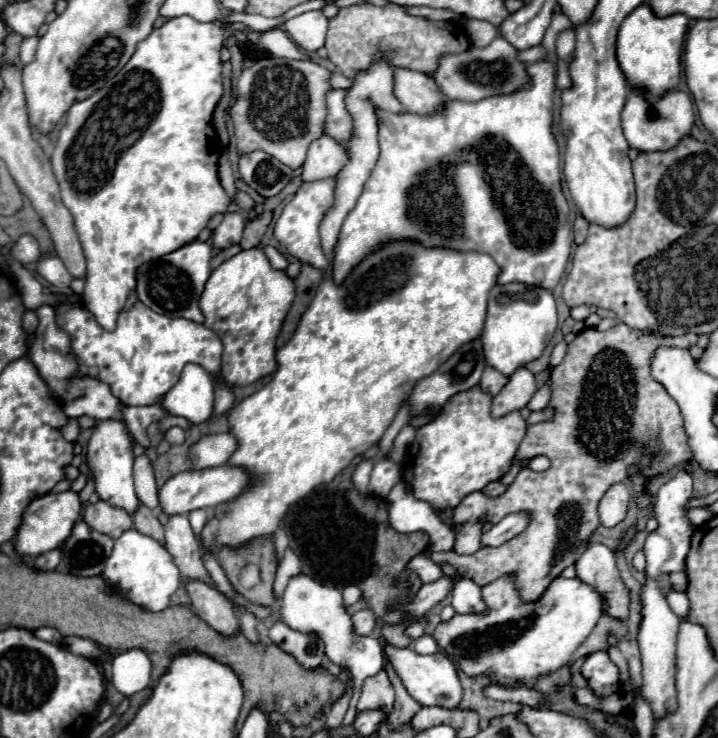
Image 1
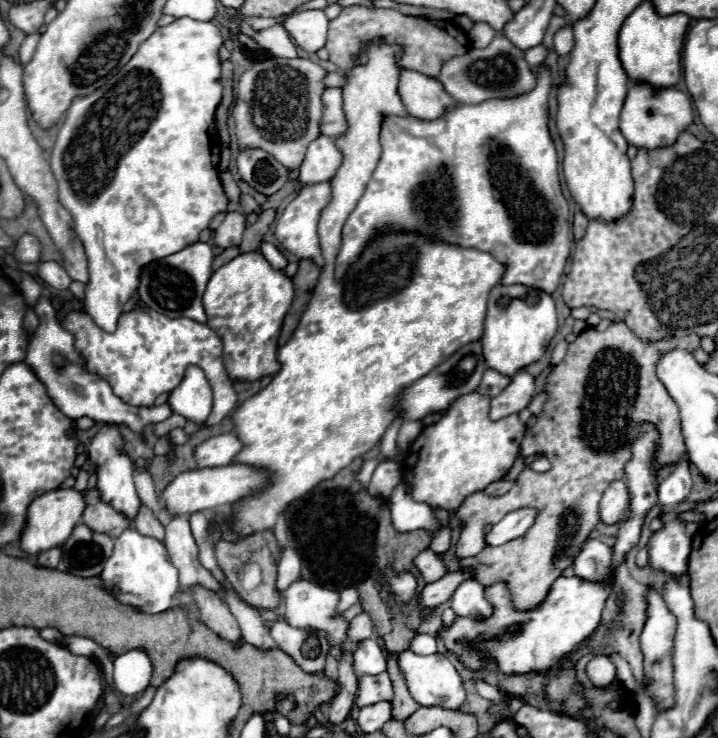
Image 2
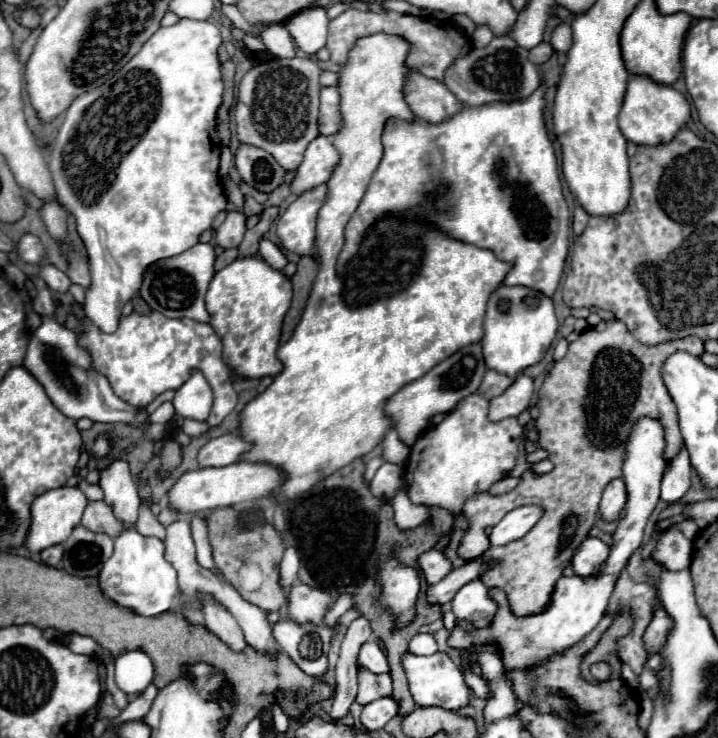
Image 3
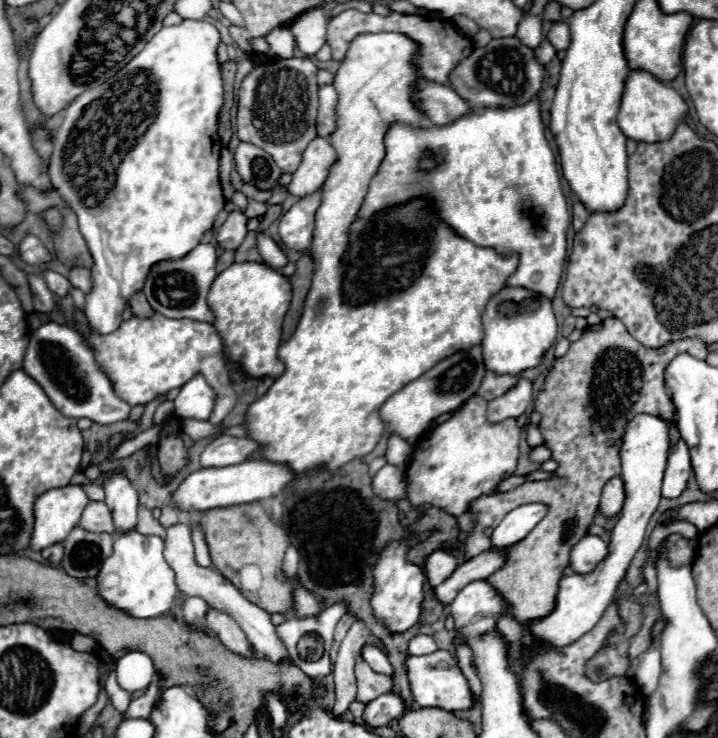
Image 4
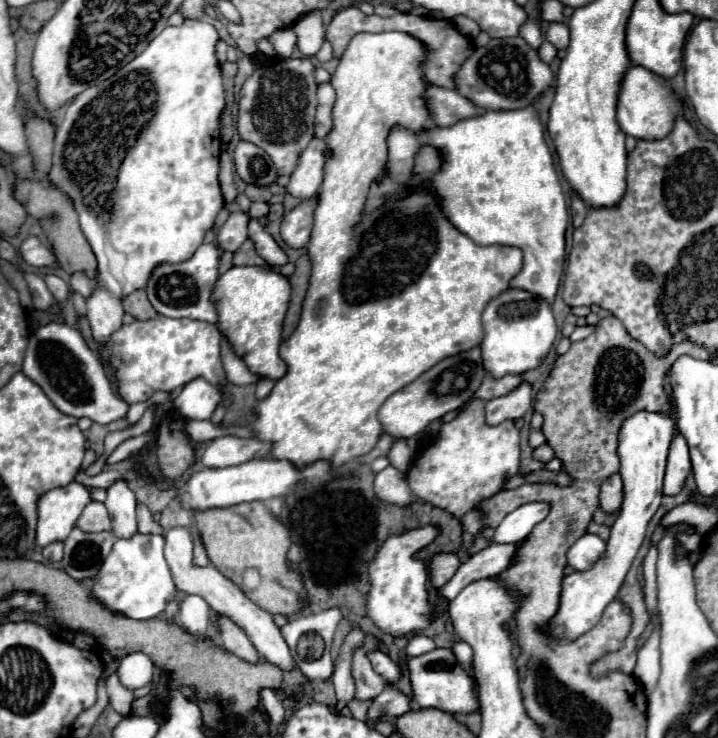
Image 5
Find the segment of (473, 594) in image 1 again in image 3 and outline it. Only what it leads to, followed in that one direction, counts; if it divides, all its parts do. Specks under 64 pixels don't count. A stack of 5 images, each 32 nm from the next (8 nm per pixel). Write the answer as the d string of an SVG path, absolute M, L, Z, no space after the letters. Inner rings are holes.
M480 580L464 584L452 598L450 608L458 620L470 620L478 628L488 626L496 614L496 602L488 598L488 588Z

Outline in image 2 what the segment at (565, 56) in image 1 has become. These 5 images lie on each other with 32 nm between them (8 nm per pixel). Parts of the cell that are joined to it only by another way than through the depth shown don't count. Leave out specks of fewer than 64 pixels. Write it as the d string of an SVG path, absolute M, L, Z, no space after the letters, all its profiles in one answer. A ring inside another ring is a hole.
M566 26L562 30L556 32L554 36L554 48L558 52L558 56L568 56L574 48L574 34L572 34L572 26Z

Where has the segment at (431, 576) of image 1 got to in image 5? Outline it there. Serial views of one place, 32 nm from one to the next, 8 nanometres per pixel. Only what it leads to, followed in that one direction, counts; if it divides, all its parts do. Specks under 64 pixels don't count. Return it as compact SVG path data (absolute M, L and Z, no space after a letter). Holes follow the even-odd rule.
M446 552L434 554L434 558L430 560L430 566L428 566L428 570L430 570L430 582L436 588L440 588L442 584L446 584L454 576L454 572L456 572L458 566L460 566L460 562L458 562L456 554L446 554Z

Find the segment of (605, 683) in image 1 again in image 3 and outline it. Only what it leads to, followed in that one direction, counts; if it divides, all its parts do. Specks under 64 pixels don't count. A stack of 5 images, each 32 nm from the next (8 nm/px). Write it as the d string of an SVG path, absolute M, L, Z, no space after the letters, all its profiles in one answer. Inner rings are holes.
M596 662L590 666L590 672L598 682L606 682L612 676L612 666L608 662Z

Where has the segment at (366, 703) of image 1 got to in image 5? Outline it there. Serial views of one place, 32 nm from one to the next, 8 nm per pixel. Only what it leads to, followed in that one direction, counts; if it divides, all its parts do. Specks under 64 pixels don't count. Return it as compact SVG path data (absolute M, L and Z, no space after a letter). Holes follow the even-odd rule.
M374 636L366 638L364 646L354 652L354 660L352 660L352 674L356 680L358 700L374 700L388 686L388 682L380 674L376 674L368 664L368 658L366 658L368 648L378 648L378 640Z

